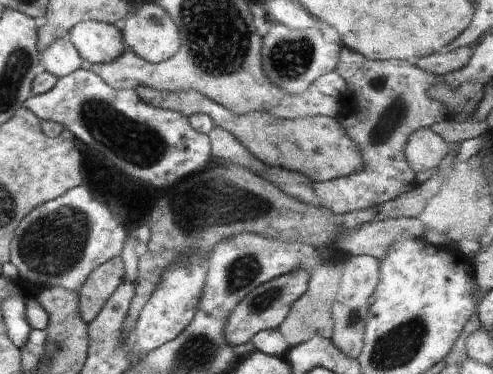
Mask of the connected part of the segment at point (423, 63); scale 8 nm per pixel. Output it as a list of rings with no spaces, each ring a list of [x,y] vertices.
[[[474,46],[473,48],[459,48],[453,52],[445,52],[445,54],[431,54],[425,58],[418,58],[414,63],[417,68],[440,76],[461,70],[469,62],[473,52]]]

